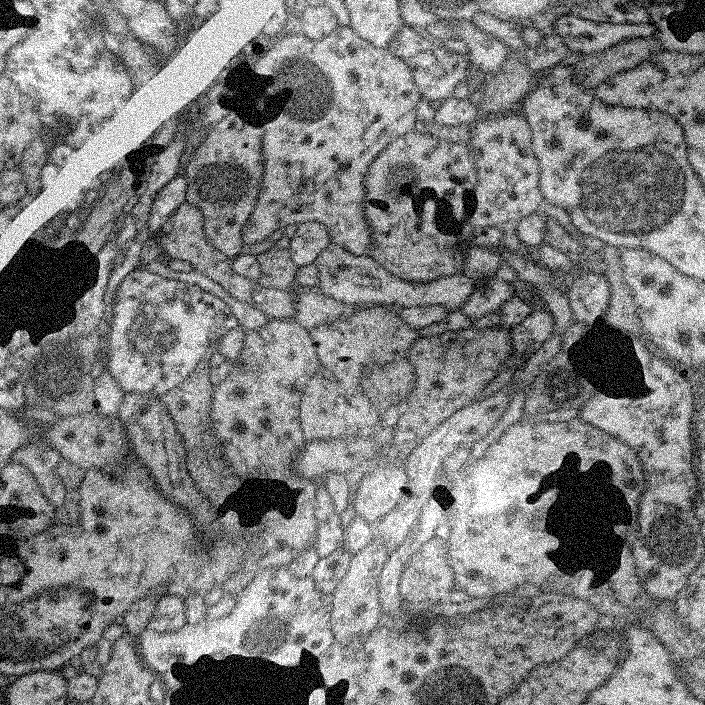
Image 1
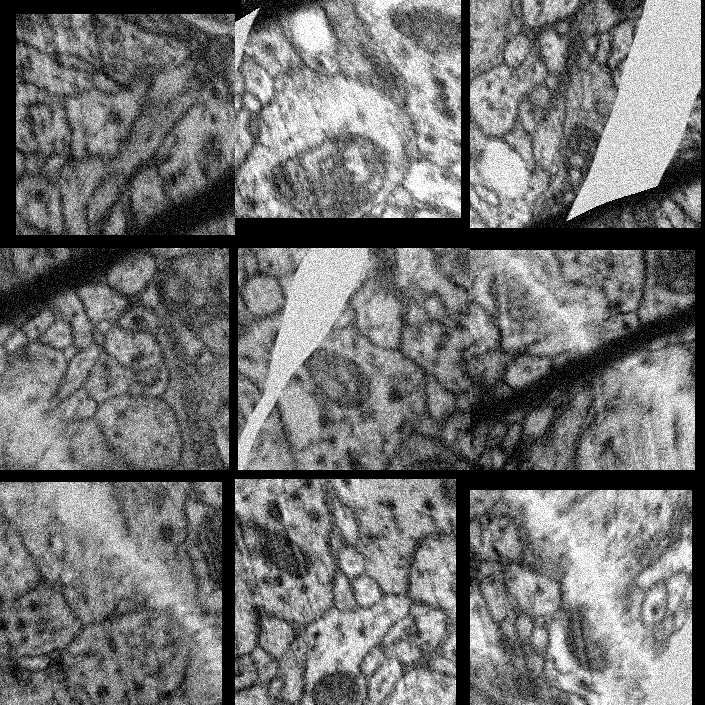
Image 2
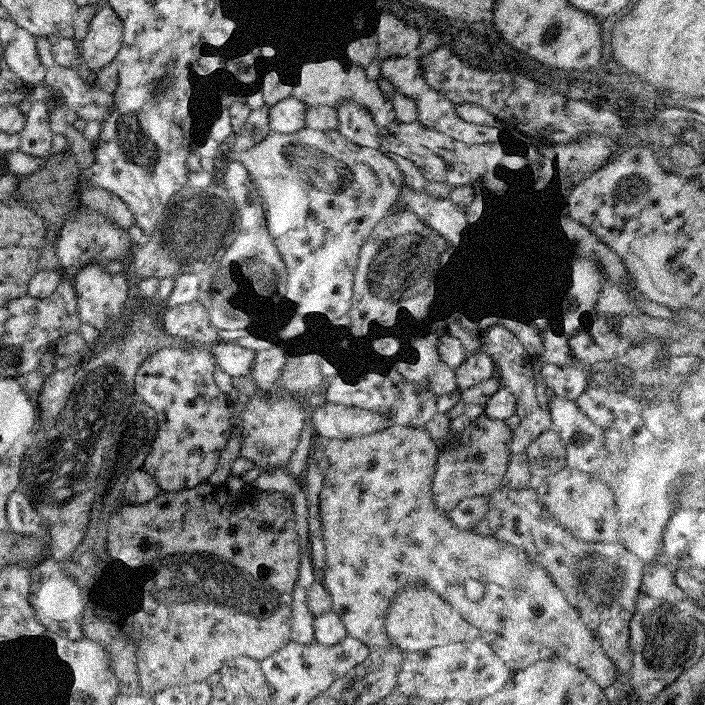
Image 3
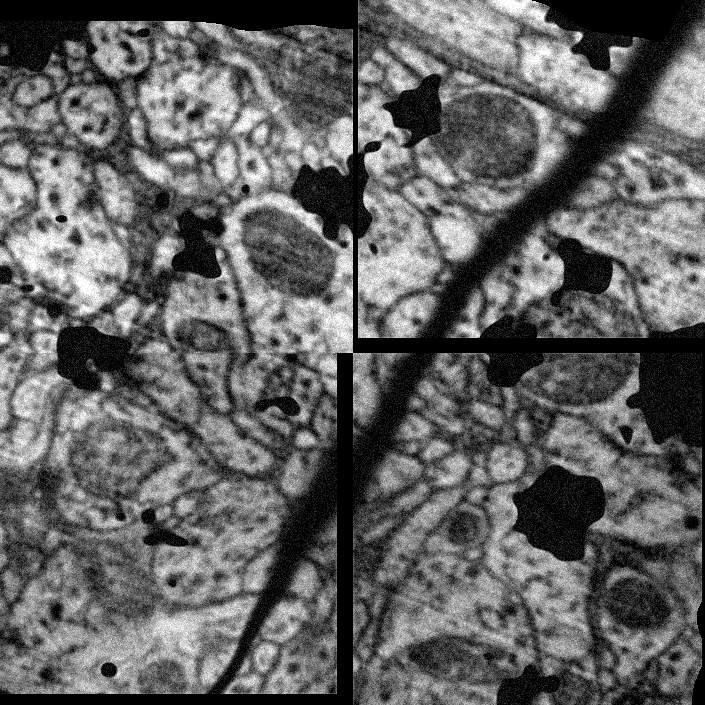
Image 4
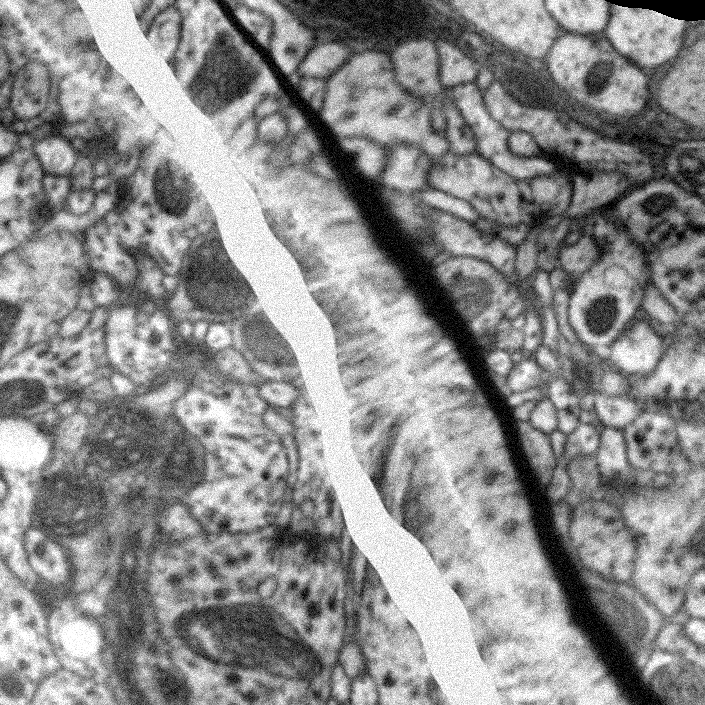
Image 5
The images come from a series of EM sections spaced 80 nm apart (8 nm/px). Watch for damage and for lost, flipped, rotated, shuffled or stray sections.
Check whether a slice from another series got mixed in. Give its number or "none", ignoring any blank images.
none

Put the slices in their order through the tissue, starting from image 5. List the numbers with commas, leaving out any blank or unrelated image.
5, 3, 2, 1, 4

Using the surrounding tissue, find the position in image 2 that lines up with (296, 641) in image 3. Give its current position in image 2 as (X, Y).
(332, 601)

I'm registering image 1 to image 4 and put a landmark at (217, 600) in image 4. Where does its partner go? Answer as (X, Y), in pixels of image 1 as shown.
(288, 446)

